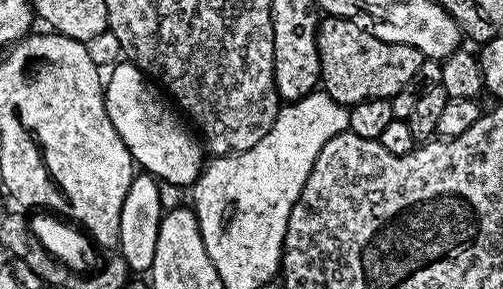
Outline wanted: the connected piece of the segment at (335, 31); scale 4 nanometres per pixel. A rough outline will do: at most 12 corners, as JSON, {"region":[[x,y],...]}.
{"region":[[321,17],[319,85],[338,104],[392,99],[418,48]]}

